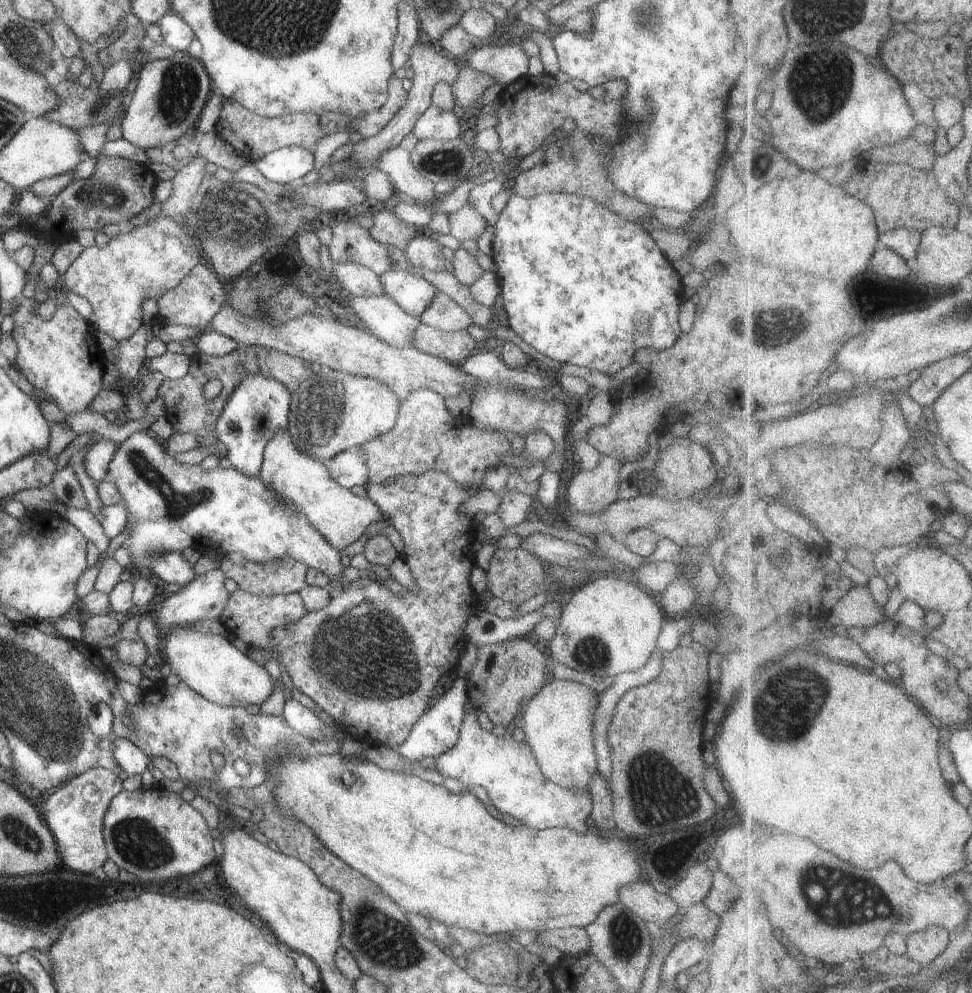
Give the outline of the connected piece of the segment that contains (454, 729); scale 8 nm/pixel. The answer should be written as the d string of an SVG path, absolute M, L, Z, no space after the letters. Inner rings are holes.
M453 676L454 685L442 698L436 698L436 704L432 706L416 723L416 727L410 732L410 737L402 744L393 748L402 758L410 763L420 761L426 757L434 759L451 750L458 741L458 734L465 718L465 705L467 702L467 678Z

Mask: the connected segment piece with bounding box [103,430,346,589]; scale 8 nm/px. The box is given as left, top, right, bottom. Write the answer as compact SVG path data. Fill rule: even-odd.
M149 430L132 434L118 446L103 481L116 486L121 502L128 512L125 527L132 530L124 548L132 557L130 571L135 576L150 575L153 561L155 562L160 555L182 552L192 547L200 551L221 552L222 555L239 553L245 560L258 565L291 559L326 574L331 581L339 580L342 582L342 589L346 584L341 578L344 567L339 551L312 527L304 512L301 512L292 500L276 493L259 477L247 476L234 467L205 470L200 464L181 464L167 454L163 442Z

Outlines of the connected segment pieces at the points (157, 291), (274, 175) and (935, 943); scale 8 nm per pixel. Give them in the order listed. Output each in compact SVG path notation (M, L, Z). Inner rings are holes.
M156 217L146 225L123 229L118 236L110 238L104 247L88 246L64 272L60 288L86 298L96 314L97 329L94 330L104 332L120 343L129 340L145 324L143 303L149 299L158 300L168 290L176 288L201 259L199 248L187 238L180 224L169 217Z
M283 147L257 159L254 164L269 182L288 186L301 181L314 169L315 155L303 147Z
M932 926L907 938L908 955L924 967L933 964L951 944L952 933L946 928Z

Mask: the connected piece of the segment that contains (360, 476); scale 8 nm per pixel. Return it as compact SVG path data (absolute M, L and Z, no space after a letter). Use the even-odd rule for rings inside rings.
M345 451L326 463L330 477L342 487L364 486L369 481L369 469L356 451Z

